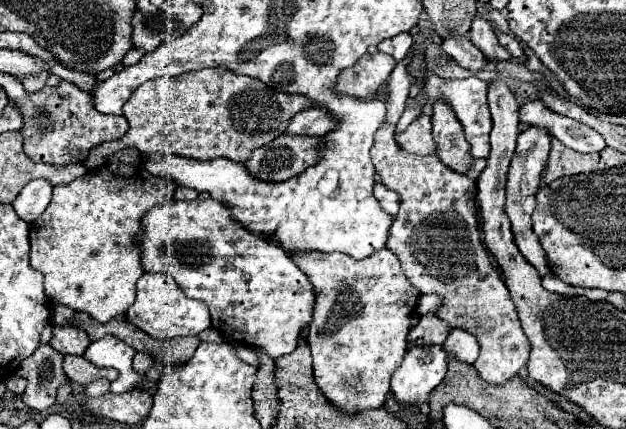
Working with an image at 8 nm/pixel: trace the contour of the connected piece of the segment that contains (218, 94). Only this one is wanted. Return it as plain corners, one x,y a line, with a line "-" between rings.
223,67
191,71
173,79
151,79
137,87
123,105
129,131
117,141
95,147
85,161
85,167
95,169
101,161
107,161
113,153
125,147
167,157
177,155
199,161
225,157
245,163
257,147
263,147
285,133
291,117
307,107
313,107
313,101
305,95
287,95
269,89
259,79
237,75

